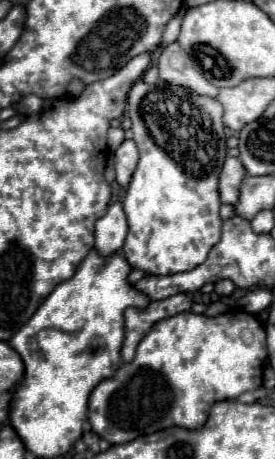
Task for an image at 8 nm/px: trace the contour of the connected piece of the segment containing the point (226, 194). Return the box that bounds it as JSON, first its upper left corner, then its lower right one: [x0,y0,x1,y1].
[219,156,245,206]

